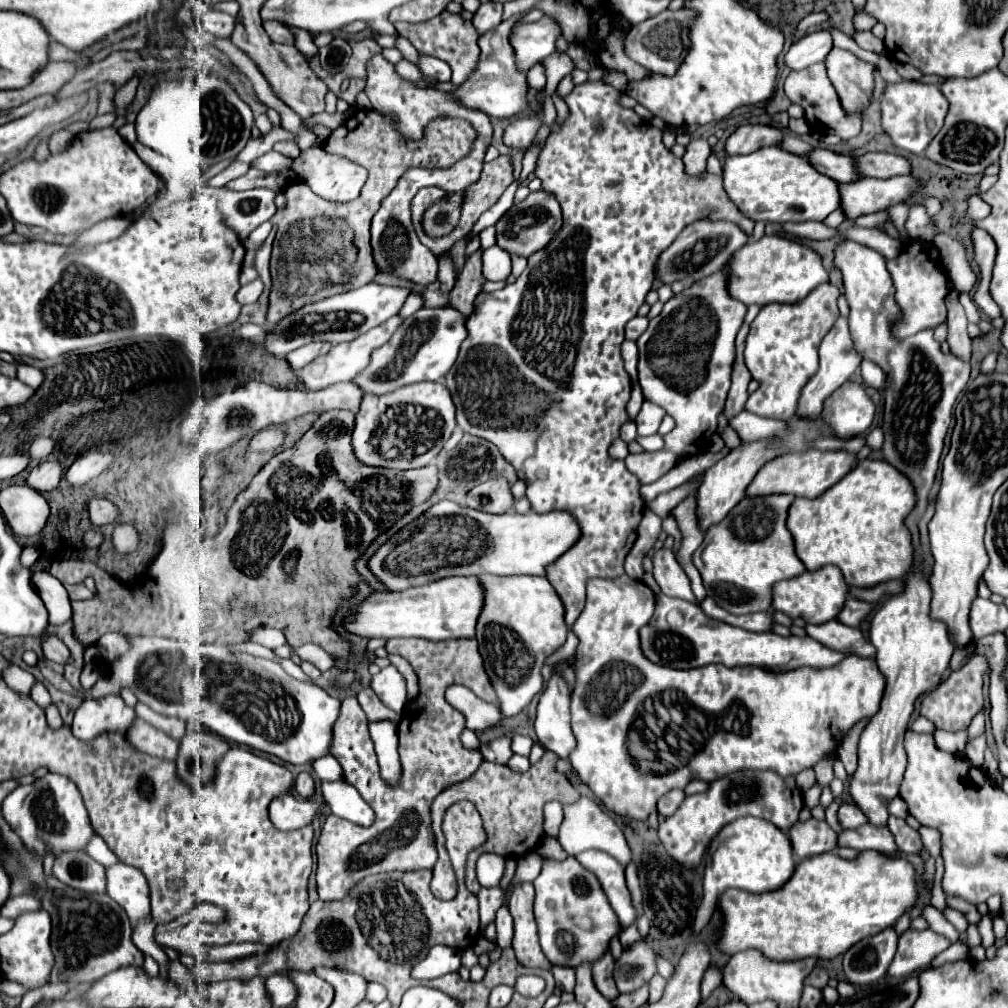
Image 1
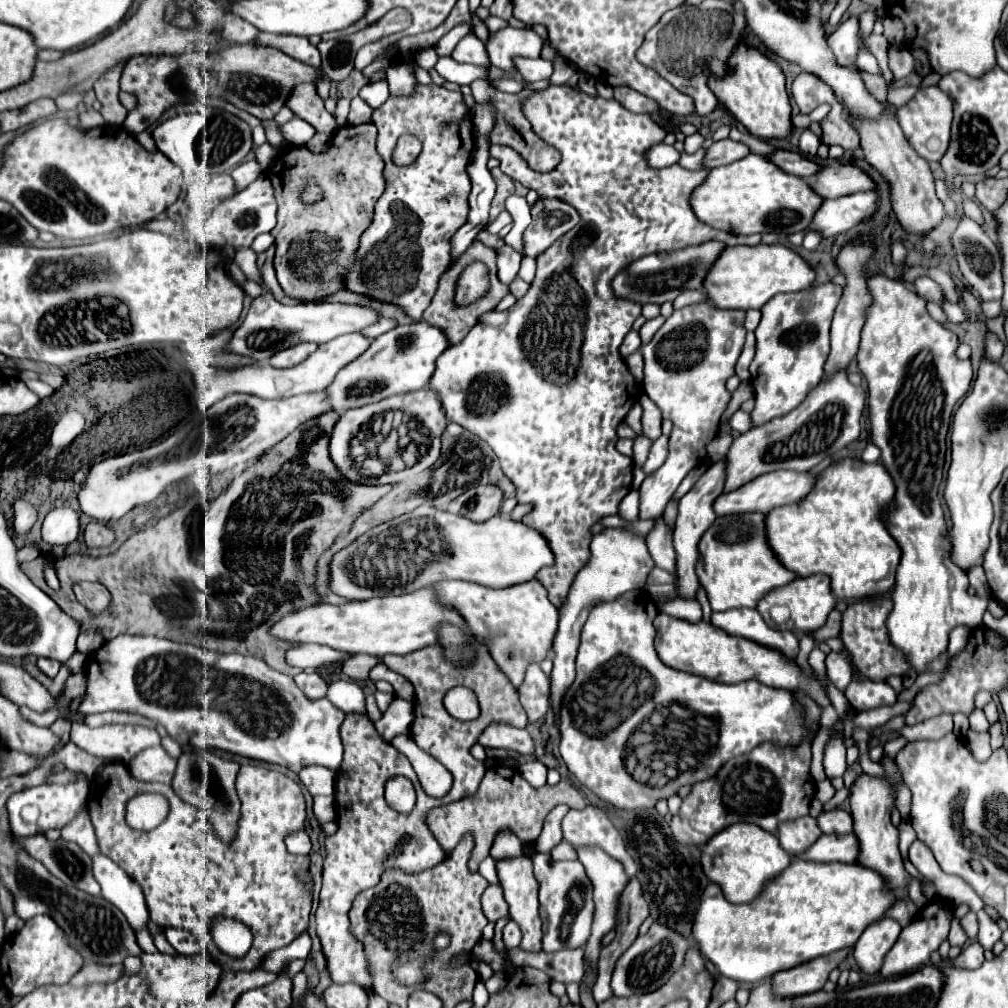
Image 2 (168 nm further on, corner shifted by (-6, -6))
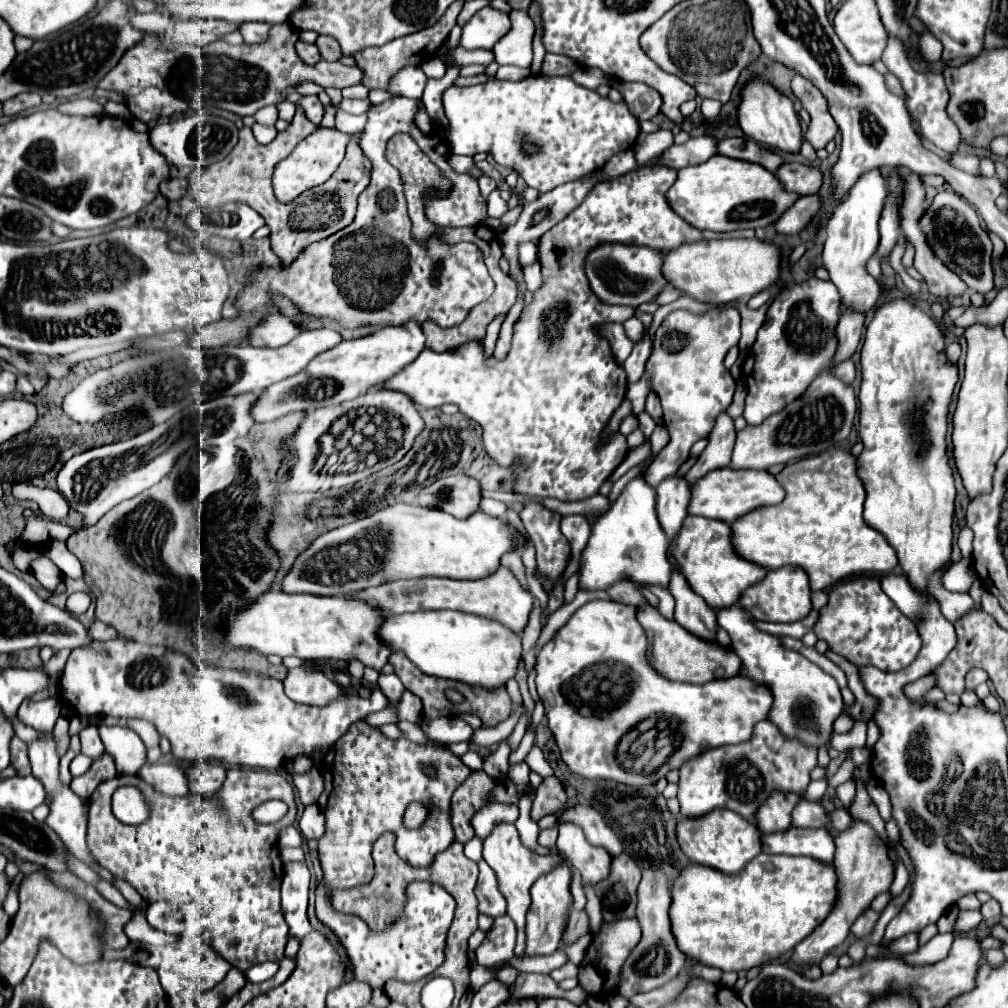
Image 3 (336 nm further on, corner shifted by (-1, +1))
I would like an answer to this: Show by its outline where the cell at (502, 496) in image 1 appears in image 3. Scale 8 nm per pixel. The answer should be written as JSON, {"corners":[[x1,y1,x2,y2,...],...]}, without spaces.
{"corners":[[458,473,450,477,440,477,424,485,418,493,418,503,422,507,434,507,446,511,458,519,468,519,476,513,480,505,480,485,472,477]]}

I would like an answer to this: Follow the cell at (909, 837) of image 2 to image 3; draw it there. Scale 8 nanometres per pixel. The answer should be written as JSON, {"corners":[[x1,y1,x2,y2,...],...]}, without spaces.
{"corners":[[898,860,895,864,895,877,889,889,889,892,892,895,892,897,894,898,899,896,903,892,908,882,909,872,904,863,902,863,901,860]]}

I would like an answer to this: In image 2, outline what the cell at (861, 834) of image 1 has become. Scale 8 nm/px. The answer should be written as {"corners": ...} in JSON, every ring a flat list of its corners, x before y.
{"corners":[[825,834,825,836,821,836,821,840,817,840,817,844,813,844,813,848,809,848,809,852,805,856,799,856,799,858,819,860,819,862,855,862,857,856,859,856,859,842,857,842,855,834,845,834,845,836]]}

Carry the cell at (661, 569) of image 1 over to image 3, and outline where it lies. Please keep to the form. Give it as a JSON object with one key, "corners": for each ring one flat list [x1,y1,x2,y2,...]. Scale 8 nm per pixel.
{"corners":[[670,475,658,485,658,519,664,529,664,533,670,537,676,537,684,517,688,515,688,503,690,503,690,485,684,477]]}

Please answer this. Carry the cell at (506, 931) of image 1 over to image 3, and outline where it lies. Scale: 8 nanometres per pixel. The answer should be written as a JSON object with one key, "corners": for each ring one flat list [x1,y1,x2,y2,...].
{"corners":[[508,915,496,917,494,925,486,933,486,939,482,945,474,951,474,959,478,965,494,969,494,979,510,987,518,971,508,965,508,961,514,957,514,945,516,945,516,927,512,925,512,919]]}

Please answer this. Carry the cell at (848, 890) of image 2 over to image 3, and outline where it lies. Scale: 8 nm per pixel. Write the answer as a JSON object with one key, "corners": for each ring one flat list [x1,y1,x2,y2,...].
{"corners":[[760,853,736,875,720,873,708,865,688,863,674,879,670,893,672,903,668,915,678,949,700,965,718,967,722,971,742,971,788,955,828,917,836,899,836,873,832,873,832,865,820,865,810,857,772,857]]}

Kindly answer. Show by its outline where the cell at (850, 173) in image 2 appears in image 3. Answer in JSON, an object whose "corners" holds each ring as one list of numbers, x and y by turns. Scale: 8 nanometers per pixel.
{"corners":[[782,163,774,175,784,185,786,191,792,191,796,195,818,193,818,189,822,185,820,169,806,167,800,163]]}

